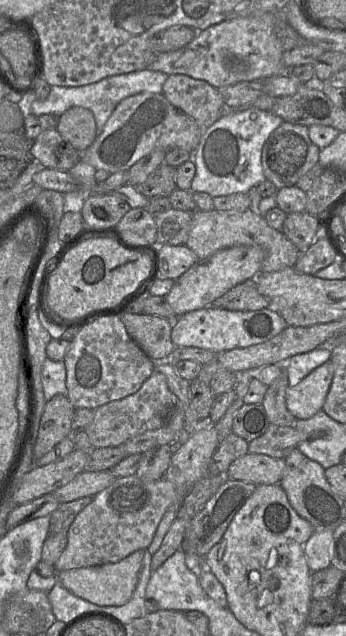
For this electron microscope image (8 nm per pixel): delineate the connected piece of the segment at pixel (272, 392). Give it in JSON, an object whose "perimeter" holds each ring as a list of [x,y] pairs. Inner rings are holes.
{"perimeter":[[[283,369],[282,375],[268,386],[261,404],[271,424],[294,427],[297,419],[289,412],[285,403],[287,388],[287,371]]]}

